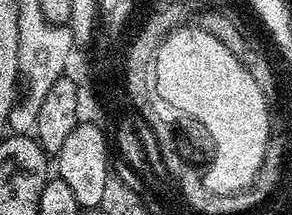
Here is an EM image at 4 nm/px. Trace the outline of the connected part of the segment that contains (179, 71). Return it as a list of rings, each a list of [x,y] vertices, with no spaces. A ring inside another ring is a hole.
[[[181,26],[170,33],[155,52],[154,63],[160,67],[160,92],[164,92],[172,104],[180,104],[180,108],[188,108],[192,116],[200,116],[201,122],[214,138],[213,154],[208,160],[208,171],[204,174],[205,185],[217,194],[234,194],[256,181],[264,156],[270,152],[268,103],[262,98],[258,82],[250,78],[246,66],[242,66],[242,62],[238,62],[238,58],[234,58],[234,54],[230,54],[230,50],[226,50],[218,38],[214,38],[214,34],[199,26],[188,27]]]

